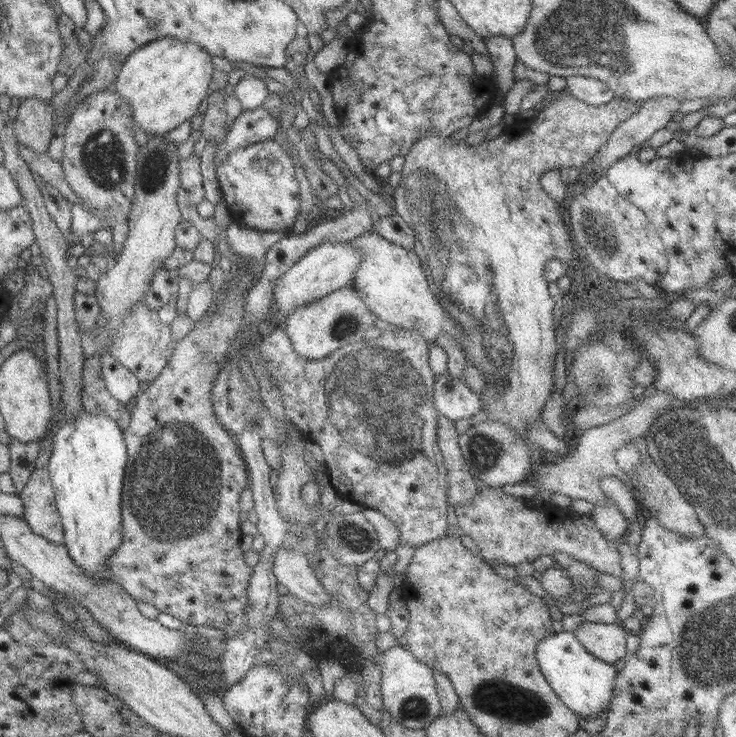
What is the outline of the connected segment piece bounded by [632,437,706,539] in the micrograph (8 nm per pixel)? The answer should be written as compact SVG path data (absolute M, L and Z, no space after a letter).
M644 437L636 438L635 444L638 453L640 453L640 461L642 464L636 470L636 476L632 478L632 485L636 487L636 491L640 493L640 500L642 504L652 513L658 520L660 526L664 526L666 530L684 536L684 538L698 538L698 536L705 535L705 526L698 519L694 506L690 505L683 497L676 484L668 477L664 470L660 470L652 458L648 454L646 448L646 439Z

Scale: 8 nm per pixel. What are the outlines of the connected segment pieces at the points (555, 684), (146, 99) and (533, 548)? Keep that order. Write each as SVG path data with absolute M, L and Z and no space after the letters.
M564 630L561 632L554 631L552 634L546 635L542 640L537 642L535 657L540 670L550 683L550 686L554 689L554 692L581 720L601 713L602 711L605 713L608 712L610 699L614 696L615 678L619 673L616 665L604 662L602 659L590 654L590 651L586 650L586 647L576 638L573 632Z
M160 38L126 58L119 68L114 89L130 104L132 120L138 130L165 135L200 114L216 71L210 56L194 42Z
M500 487L483 488L479 490L469 502L464 505L458 505L455 508L457 525L460 526L465 538L474 543L474 550L480 553L486 559L495 560L494 562L504 566L516 566L520 562L532 563L539 556L552 555L553 552L560 551L567 555L573 556L576 560L589 564L592 568L604 574L611 574L622 580L622 559L618 551L617 543L605 539L602 532L592 521L591 514L579 514L573 508L556 507L546 504L538 509L529 501L522 498L508 496Z

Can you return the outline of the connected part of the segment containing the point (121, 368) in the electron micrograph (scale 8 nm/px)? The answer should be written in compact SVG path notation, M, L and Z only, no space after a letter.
M110 352L108 356L102 356L101 374L110 394L122 404L130 406L140 391L139 378Z

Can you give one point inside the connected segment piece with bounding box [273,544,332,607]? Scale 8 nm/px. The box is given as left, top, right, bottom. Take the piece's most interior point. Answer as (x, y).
(292, 569)

